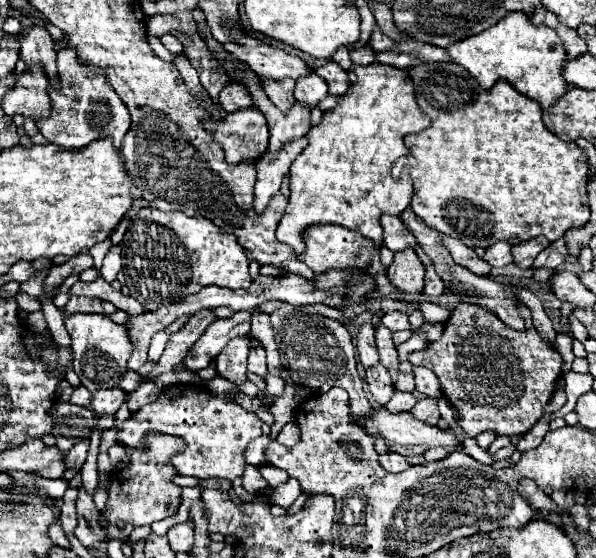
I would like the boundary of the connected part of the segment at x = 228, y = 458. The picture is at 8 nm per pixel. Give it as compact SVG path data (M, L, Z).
M174 384L160 392L158 400L142 406L124 424L118 426L116 442L136 450L144 448L144 438L148 434L168 434L182 438L186 448L174 456L170 462L178 476L194 478L228 478L234 480L242 476L246 468L244 450L246 444L262 434L262 420L240 408L236 402L214 396L206 386L186 388L186 384Z

